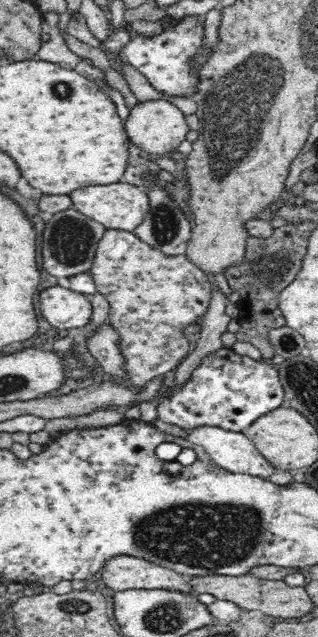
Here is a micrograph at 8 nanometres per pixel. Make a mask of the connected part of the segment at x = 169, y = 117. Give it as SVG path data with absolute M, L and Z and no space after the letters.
M165 100L137 102L129 108L123 125L130 145L136 145L149 158L164 156L177 149L185 141L185 135L189 131L184 114Z

